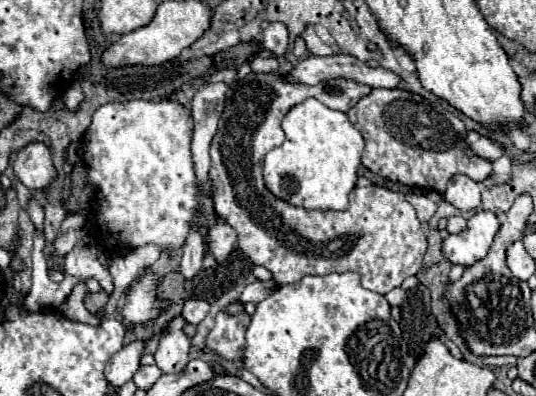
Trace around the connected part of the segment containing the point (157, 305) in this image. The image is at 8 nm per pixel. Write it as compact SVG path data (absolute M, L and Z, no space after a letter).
M145 274L127 294L125 308L121 310L125 318L125 326L131 328L139 322L149 322L151 318L157 318L159 312L169 306L167 302L159 300L157 294L157 280L153 274Z

